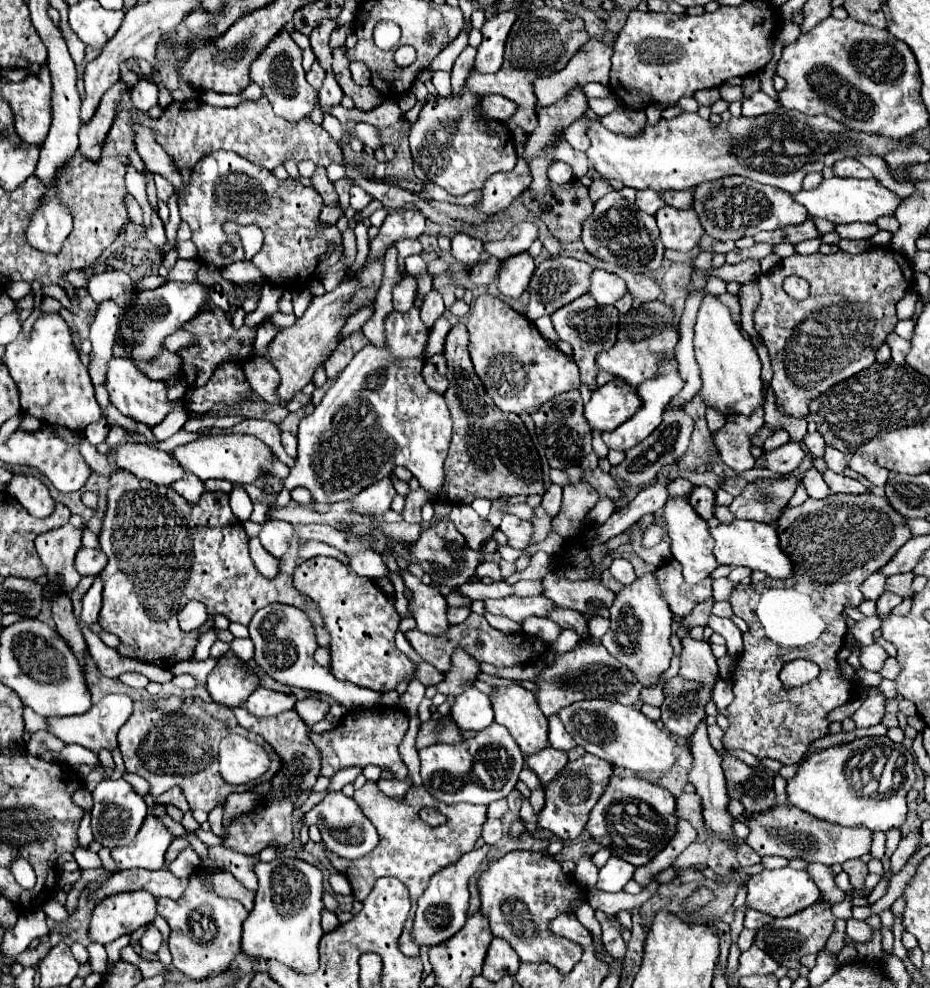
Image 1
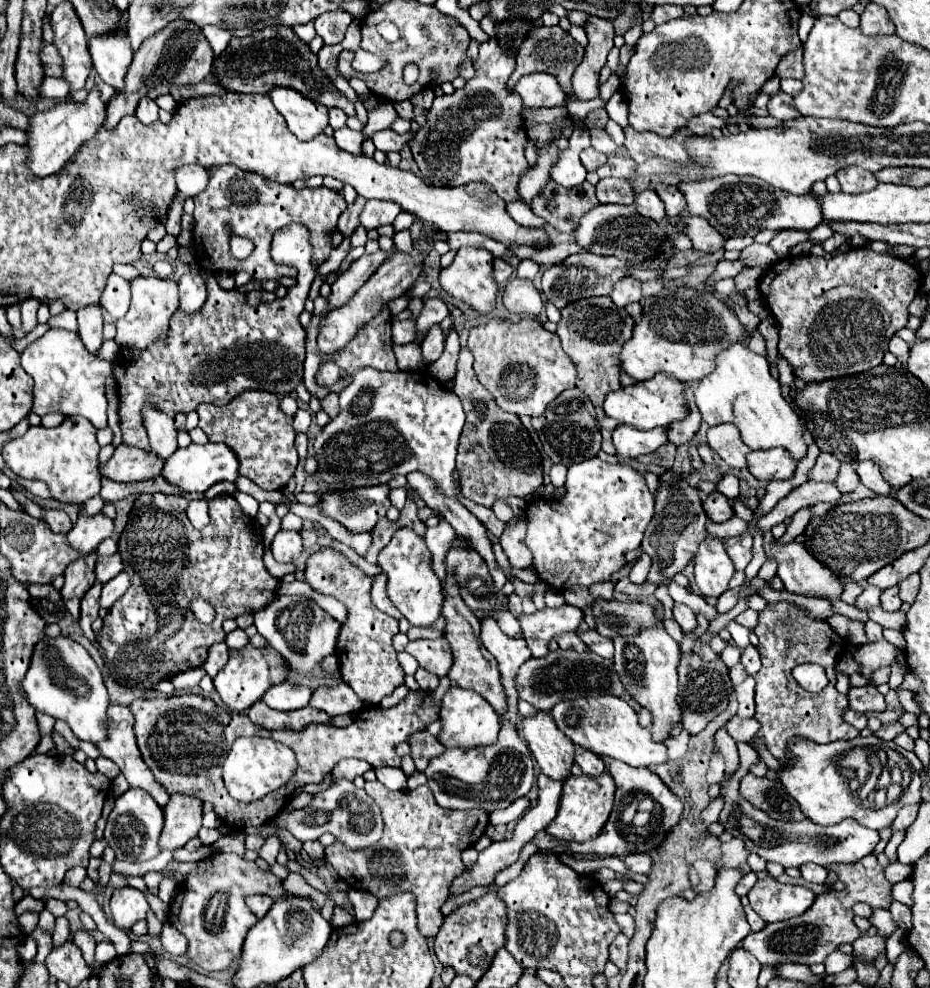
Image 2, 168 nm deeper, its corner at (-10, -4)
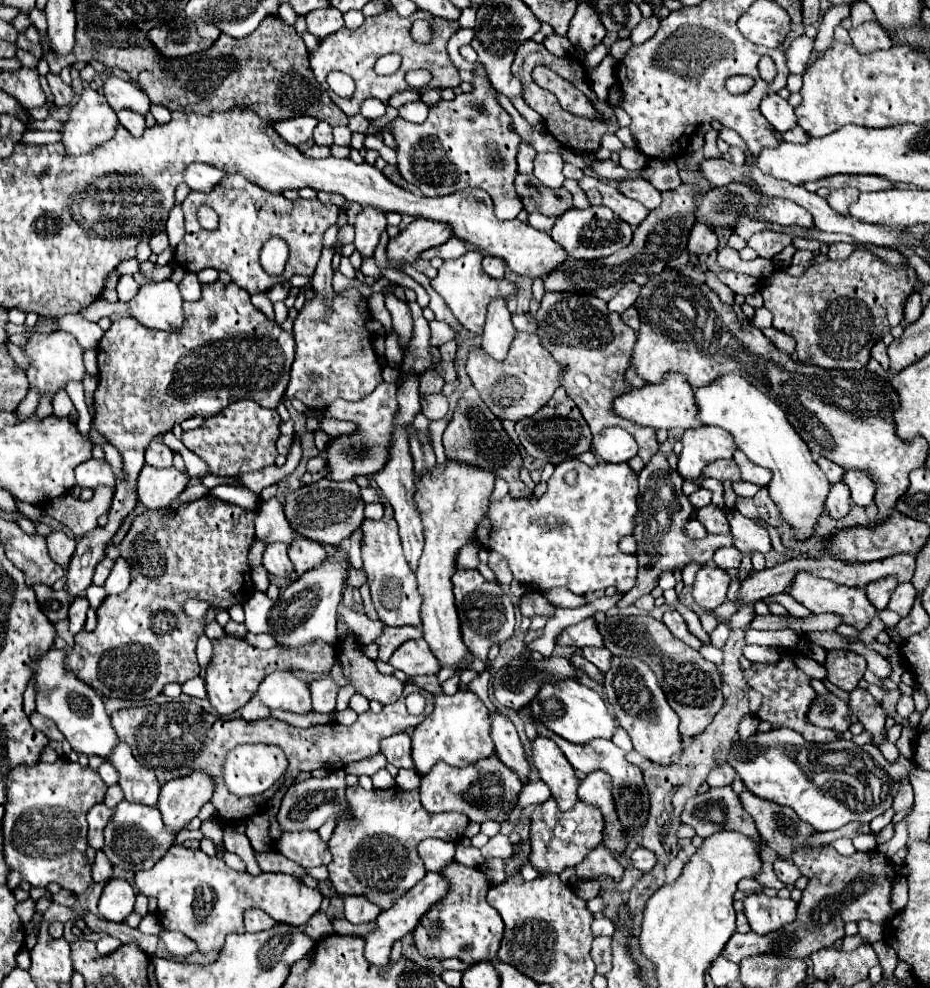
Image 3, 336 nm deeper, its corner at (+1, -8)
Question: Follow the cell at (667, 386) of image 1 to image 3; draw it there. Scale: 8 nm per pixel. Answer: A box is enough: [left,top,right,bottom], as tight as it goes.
[592,427,638,463]

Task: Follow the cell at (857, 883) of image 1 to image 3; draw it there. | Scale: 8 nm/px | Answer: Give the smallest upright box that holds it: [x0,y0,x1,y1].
[722,845,896,963]

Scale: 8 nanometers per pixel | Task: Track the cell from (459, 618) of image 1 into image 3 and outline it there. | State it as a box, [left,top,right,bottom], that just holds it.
[376,627,422,662]

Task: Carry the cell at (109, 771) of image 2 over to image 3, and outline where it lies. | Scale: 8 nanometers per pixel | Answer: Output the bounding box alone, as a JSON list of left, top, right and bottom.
[98,761,118,785]

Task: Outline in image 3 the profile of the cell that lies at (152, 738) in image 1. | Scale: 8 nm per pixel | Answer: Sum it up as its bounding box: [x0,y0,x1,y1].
[112,685,434,821]

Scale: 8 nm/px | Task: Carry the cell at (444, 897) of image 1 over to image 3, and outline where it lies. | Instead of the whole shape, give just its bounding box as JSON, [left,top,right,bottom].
[456,845,484,867]

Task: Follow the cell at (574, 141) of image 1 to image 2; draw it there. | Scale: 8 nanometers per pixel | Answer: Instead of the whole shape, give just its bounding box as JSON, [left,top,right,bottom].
[581,147,607,171]

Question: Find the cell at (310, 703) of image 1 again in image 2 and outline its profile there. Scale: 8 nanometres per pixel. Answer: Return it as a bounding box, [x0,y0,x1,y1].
[309,683,363,717]

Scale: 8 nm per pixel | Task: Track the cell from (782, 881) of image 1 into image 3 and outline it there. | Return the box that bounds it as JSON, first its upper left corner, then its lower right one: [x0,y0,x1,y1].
[744,893,796,935]

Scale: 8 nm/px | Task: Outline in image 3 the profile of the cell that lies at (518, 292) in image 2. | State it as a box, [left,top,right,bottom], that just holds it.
[480,299,516,361]

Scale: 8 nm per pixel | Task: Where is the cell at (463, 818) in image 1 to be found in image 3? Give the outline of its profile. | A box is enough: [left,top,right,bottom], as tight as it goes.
[328,785,468,909]

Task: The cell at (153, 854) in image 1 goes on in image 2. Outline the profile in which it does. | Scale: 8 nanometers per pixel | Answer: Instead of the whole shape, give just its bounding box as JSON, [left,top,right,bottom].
[159,795,203,851]

